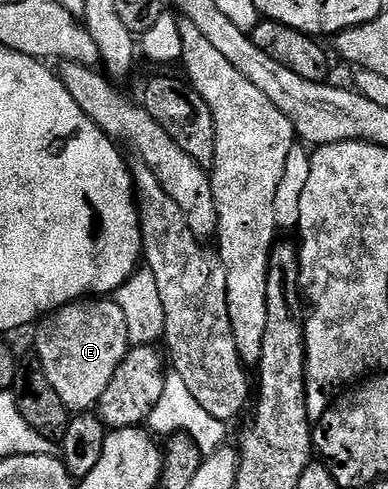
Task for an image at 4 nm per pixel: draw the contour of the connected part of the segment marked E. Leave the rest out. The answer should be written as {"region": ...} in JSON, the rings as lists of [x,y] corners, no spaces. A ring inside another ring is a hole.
{"region":[[[82,298],[64,304],[56,312],[44,317],[36,325],[37,348],[35,355],[55,386],[55,394],[63,398],[70,413],[80,414],[96,409],[107,382],[115,375],[119,362],[129,353],[127,318],[113,298]]]}

